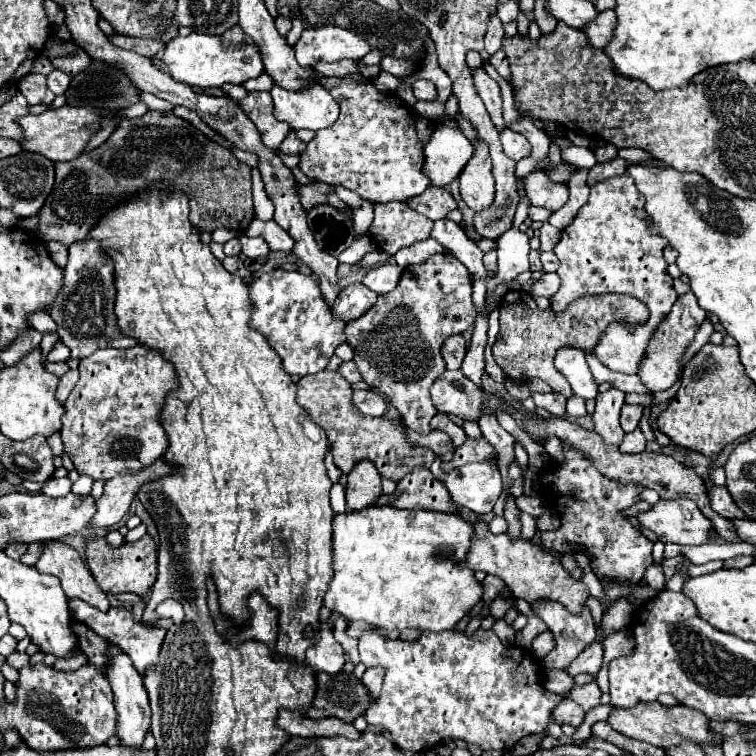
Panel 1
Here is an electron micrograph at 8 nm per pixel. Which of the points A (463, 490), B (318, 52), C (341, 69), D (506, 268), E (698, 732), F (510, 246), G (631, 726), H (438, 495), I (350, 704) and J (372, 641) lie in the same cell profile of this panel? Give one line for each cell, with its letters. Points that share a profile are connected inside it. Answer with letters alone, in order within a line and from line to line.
A
B
C
D F
E G
H
I
J

